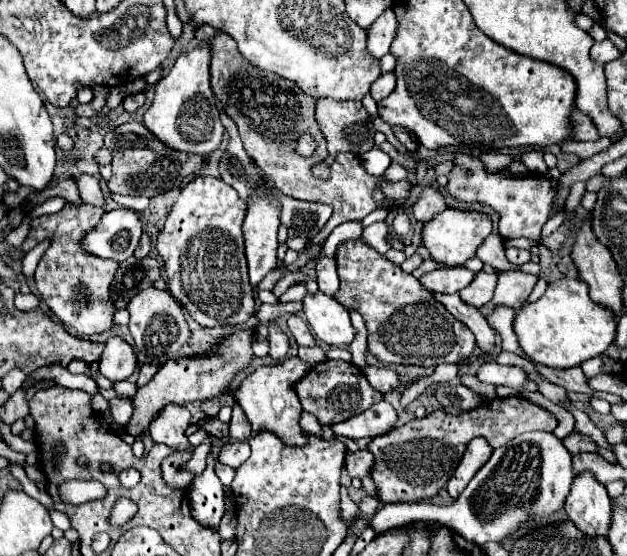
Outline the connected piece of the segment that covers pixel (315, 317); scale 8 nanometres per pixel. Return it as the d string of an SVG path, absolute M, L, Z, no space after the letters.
M320 291L316 295L308 293L304 297L304 313L306 321L314 329L314 335L326 345L342 347L352 343L356 337L356 329L348 317L348 311L334 297L328 297Z

